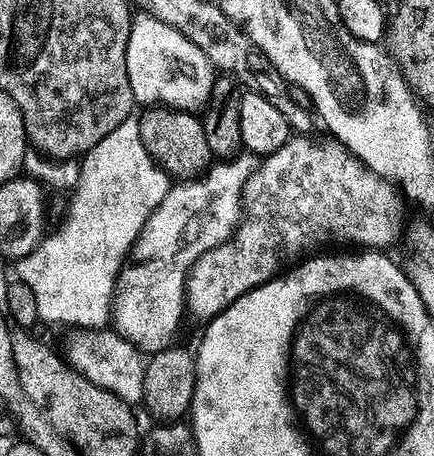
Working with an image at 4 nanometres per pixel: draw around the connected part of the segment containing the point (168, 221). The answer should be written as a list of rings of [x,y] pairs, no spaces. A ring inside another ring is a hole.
[[[240,152],[230,160],[212,165],[205,176],[176,181],[165,200],[150,217],[142,236],[131,249],[130,261],[123,267],[113,303],[114,329],[142,352],[164,350],[176,341],[175,333],[183,322],[183,310],[185,314],[187,276],[203,254],[215,250],[234,235],[235,227],[238,226],[245,209],[243,190],[246,189],[247,181],[251,179],[256,166],[256,155]]]

